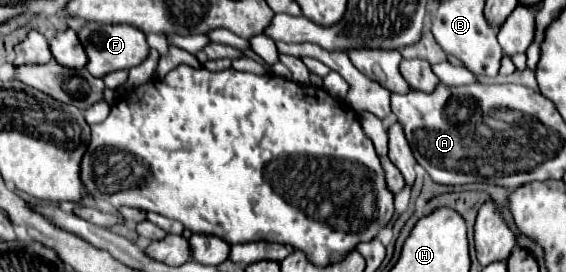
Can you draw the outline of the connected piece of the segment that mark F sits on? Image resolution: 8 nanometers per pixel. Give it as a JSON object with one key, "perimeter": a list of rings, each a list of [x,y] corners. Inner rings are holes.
{"perimeter":[[[86,22],[78,32],[78,40],[84,46],[84,52],[88,56],[88,64],[86,70],[96,76],[96,78],[104,78],[110,72],[116,70],[124,70],[124,68],[132,68],[138,66],[146,56],[148,56],[148,42],[144,38],[144,34],[134,28],[134,26],[126,26],[126,24],[98,24],[98,22]]]}

